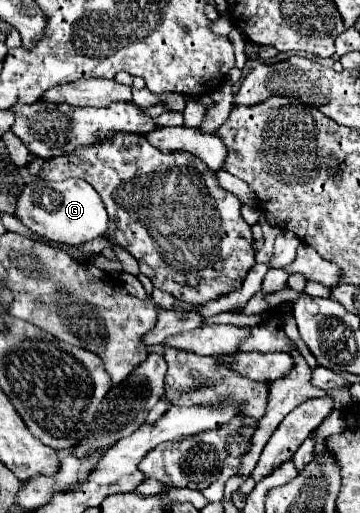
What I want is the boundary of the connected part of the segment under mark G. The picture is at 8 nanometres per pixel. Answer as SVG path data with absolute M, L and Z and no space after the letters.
M68 178L60 182L40 180L34 184L28 184L18 198L16 218L32 232L48 240L64 242L72 246L80 246L84 242L104 236L110 224L110 218L106 214L106 208L98 192L86 180L80 180L80 178Z

